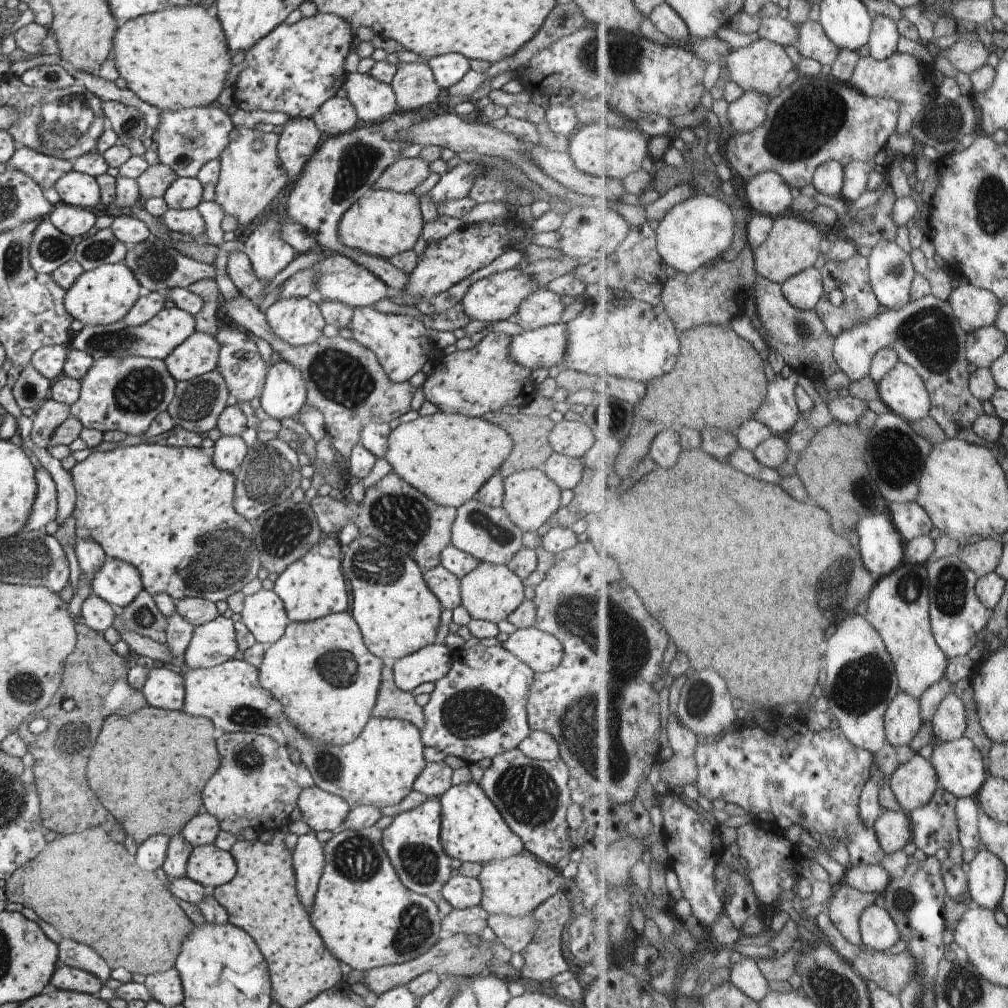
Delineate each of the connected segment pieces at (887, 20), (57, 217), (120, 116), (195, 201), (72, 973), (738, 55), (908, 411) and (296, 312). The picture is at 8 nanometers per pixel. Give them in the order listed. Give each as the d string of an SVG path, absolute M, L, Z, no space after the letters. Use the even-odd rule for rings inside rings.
M888 15L875 17L875 33L870 42L872 54L879 59L887 59L900 51L902 32L898 28L898 19Z
M60 202L48 219L60 232L76 238L86 234L96 224L97 217L90 210Z
M106 101L103 113L119 138L140 138L147 126L145 116L138 109L121 102Z
M178 177L164 193L169 209L196 209L203 201L203 186L198 177Z
M58 964L50 982L50 986L56 989L97 996L103 985L101 980L91 972L62 964Z
M761 38L747 47L740 47L728 58L728 68L732 72L732 80L739 82L747 91L762 91L775 96L780 92L782 82L800 64L794 62L788 48L772 39Z
M901 360L879 385L881 399L890 410L914 422L932 416L935 408L933 394L915 366Z
M314 297L278 299L265 312L271 329L291 345L309 345L324 336L327 322Z

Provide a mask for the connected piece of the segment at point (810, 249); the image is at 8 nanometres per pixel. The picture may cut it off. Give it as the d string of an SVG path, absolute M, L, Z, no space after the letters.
M796 216L779 217L770 238L756 250L757 267L764 278L780 284L787 283L797 274L818 264L818 258L822 256L822 240L822 230L815 221L808 222Z

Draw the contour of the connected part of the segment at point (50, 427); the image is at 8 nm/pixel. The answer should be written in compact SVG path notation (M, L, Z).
M49 396L40 409L32 415L31 439L38 448L48 448L54 429L68 418L71 410L67 404L59 403Z

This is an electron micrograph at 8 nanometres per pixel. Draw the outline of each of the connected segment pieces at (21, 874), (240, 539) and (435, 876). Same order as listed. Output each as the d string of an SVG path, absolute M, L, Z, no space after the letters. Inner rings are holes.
M92 826L72 832L74 833L62 836L54 842L48 842L42 854L14 871L5 884L7 902L20 903L23 907L34 910L39 918L59 930L64 939L72 938L74 942L86 942L88 946L92 946L92 950L96 950L96 942L102 942L100 955L108 962L111 969L123 967L132 974L142 973L146 976L170 970L175 966L183 938L187 937L195 924L180 908L180 900L174 898L165 887L165 878L161 872L141 869L136 857L126 851L123 842L112 841L102 826ZM108 926L118 926L118 934L114 934L112 940L104 938L104 930L108 930ZM122 938L126 942L126 952L122 952L122 948L116 950L116 944L120 944Z
M159 442L156 444L148 444L148 443L141 443L136 444L134 446L126 446L126 447L116 447L113 450L106 451L106 452L98 452L93 451L85 460L81 462L77 462L76 466L71 472L71 477L73 480L73 485L77 494L77 499L75 502L75 510L73 511L73 516L75 518L75 521L77 522L77 536L78 537L92 537L93 539L96 539L105 550L105 554L107 556L112 557L116 560L121 560L124 562L129 562L130 564L133 564L137 569L138 572L141 574L141 581L143 584L143 588L146 589L152 596L157 595L159 592L165 592L166 594L169 594L176 602L183 598L188 597L204 597L205 599L210 599L212 602L216 602L218 600L225 600L228 598L228 596L232 596L235 592L238 592L241 590L241 588L244 586L244 584L248 584L248 582L252 582L254 578L256 578L258 574L258 570L260 570L261 562L259 559L259 552L256 548L256 545L254 544L254 529L253 524L245 517L242 516L236 509L235 509L235 473L221 471L214 463L213 458L206 454L204 450L202 449L202 446L198 448L194 447L175 447L172 445L166 444L166 442Z
M428 797L420 806L410 811L398 814L393 818L392 824L382 831L382 848L388 855L391 865L394 867L398 878L402 884L422 896L436 896L440 894L442 887L452 878L452 858L450 858L442 848L440 842L441 829L441 802L439 797Z

